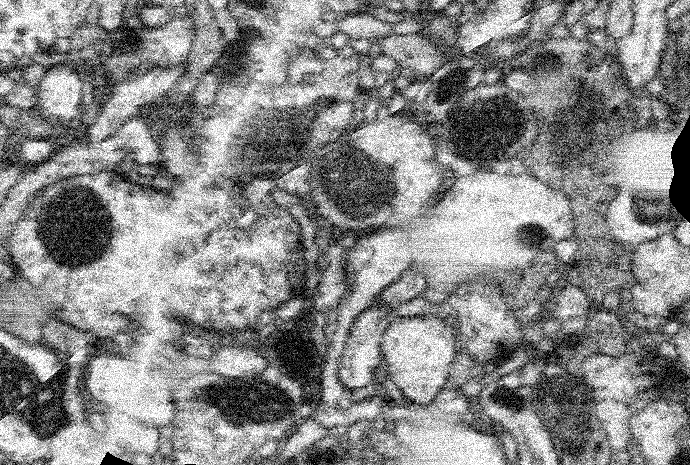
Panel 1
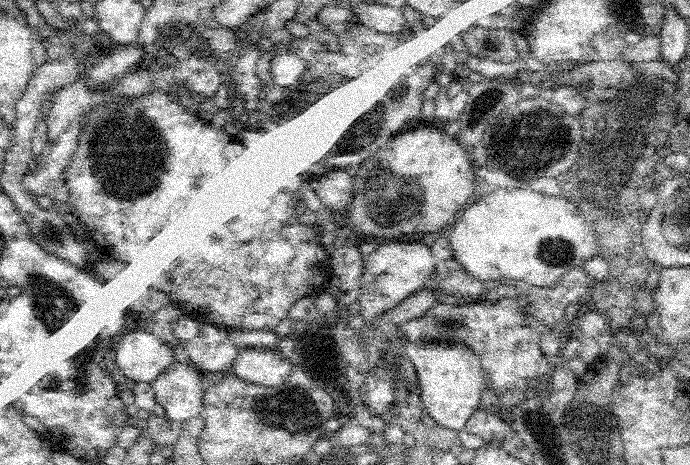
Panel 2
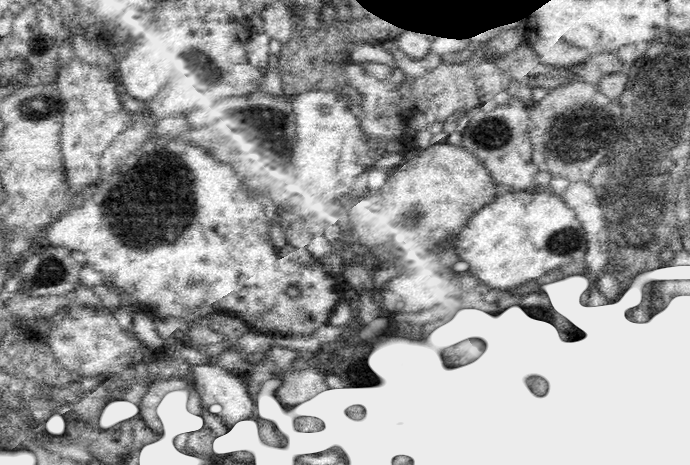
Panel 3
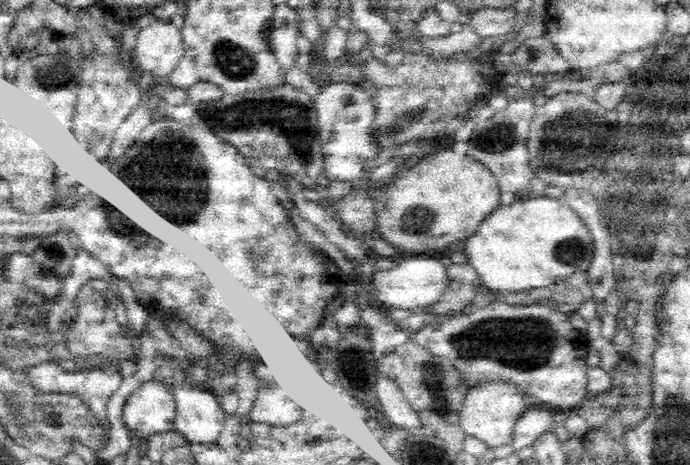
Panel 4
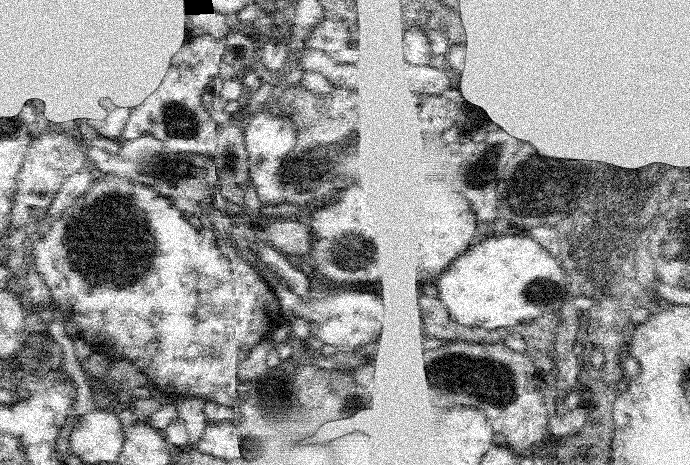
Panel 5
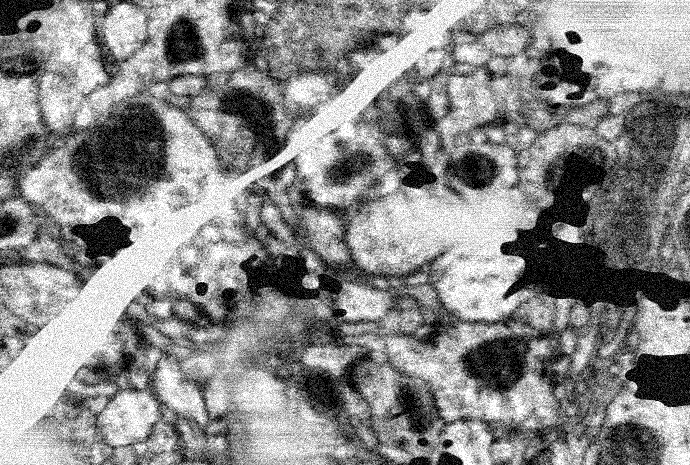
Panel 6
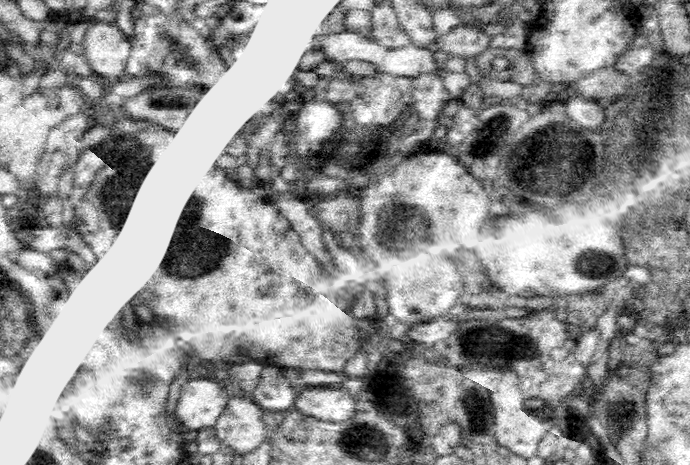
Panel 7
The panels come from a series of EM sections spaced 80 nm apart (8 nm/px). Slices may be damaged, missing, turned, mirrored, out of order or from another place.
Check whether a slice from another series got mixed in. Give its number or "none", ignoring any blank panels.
none

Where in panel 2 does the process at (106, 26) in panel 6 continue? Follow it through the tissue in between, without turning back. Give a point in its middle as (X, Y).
(120, 14)

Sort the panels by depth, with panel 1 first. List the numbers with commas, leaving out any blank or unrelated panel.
1, 2, 7, 5, 4, 3, 6

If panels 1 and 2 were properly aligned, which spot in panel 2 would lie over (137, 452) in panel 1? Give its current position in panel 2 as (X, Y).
(161, 450)

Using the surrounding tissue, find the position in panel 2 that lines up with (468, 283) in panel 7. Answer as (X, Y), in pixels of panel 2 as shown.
(430, 267)

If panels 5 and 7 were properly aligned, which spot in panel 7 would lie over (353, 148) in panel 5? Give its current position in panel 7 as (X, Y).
(410, 127)

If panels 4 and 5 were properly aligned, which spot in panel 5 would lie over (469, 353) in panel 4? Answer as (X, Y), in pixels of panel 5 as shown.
(442, 386)

